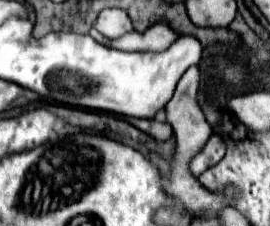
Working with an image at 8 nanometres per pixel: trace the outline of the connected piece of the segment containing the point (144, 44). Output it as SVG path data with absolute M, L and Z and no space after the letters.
M156 23L146 33L130 31L128 35L114 39L114 41L108 41L96 29L92 29L90 35L96 41L100 41L100 43L112 47L112 49L120 49L120 51L164 51L176 39L176 33L166 23Z

